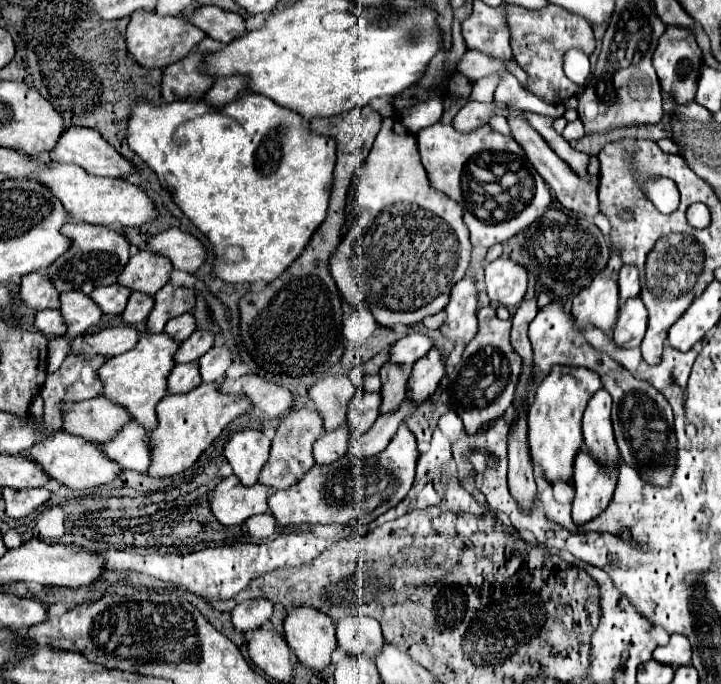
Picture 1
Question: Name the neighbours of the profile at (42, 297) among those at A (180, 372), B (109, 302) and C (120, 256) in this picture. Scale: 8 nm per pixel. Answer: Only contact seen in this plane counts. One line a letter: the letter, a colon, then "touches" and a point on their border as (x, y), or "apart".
A: apart
B: apart
C: touches (51, 281)

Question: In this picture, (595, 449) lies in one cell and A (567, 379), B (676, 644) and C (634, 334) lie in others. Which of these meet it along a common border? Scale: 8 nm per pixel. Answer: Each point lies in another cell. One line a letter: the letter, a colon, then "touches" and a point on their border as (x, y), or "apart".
A: touches (583, 414)
B: apart
C: apart

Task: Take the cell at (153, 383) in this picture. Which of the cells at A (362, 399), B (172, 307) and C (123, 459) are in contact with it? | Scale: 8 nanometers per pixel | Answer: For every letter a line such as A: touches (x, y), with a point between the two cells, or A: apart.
A: apart
B: touches (155, 332)
C: touches (140, 424)

